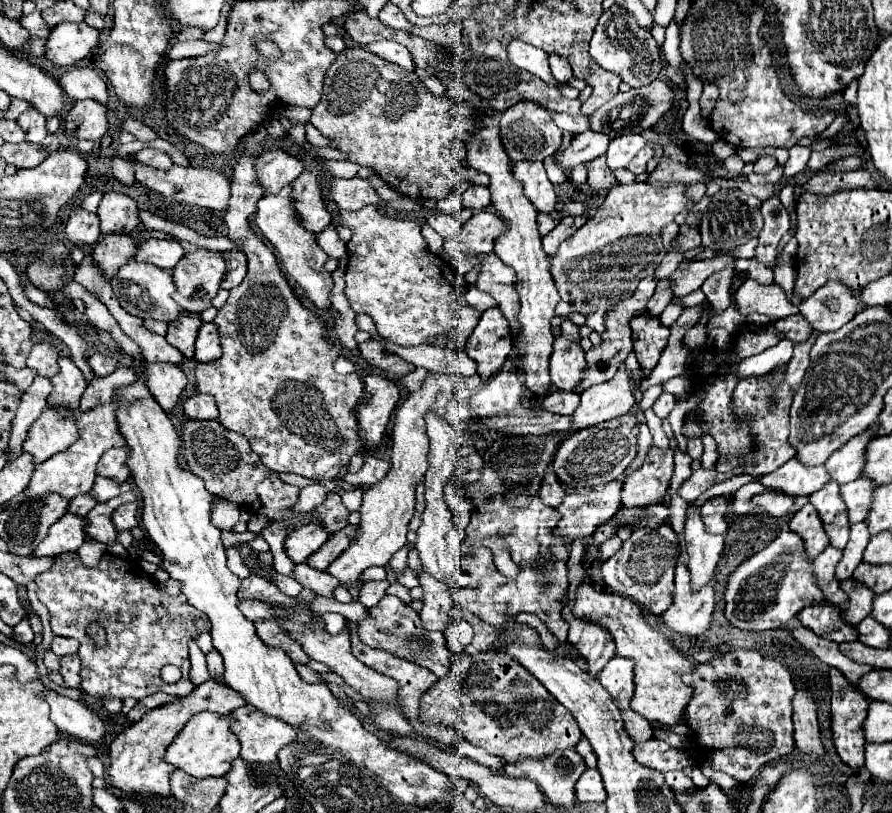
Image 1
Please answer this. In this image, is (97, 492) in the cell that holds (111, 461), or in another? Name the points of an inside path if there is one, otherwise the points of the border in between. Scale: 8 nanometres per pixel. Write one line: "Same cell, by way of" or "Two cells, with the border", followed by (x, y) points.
Two cells, with the border (97, 476), (111, 478), (119, 483), (124, 483), (130, 480)

